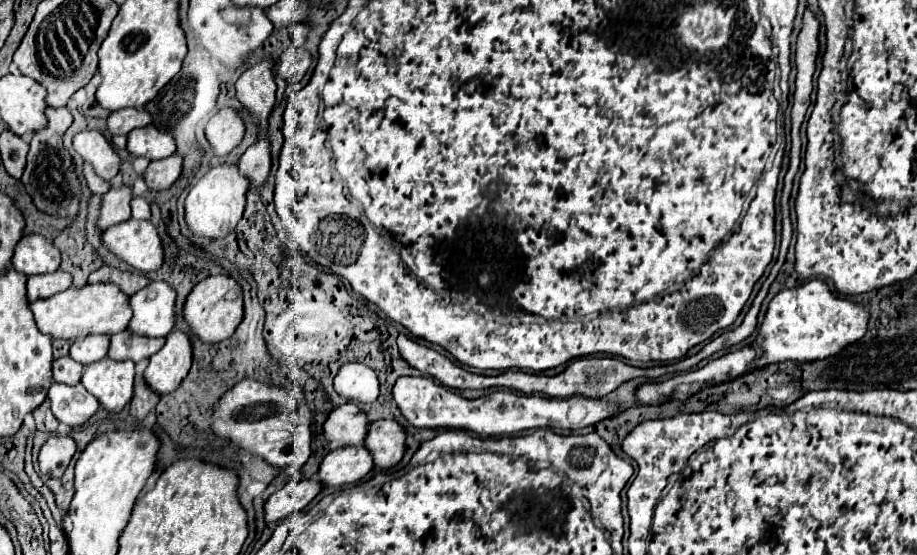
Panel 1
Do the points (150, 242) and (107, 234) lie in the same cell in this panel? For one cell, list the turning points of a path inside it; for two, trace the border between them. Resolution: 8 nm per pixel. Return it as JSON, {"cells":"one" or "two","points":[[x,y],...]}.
{"cells":"one","points":[[131,238]]}

